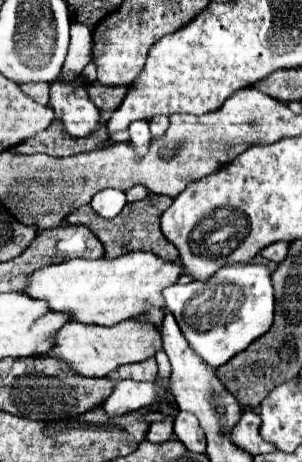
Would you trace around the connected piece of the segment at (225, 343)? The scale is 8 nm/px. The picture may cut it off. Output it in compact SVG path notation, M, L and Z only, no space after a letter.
M234 264L222 266L204 282L194 280L190 284L174 284L164 290L166 308L174 314L192 350L206 360L206 364L220 368L234 354L268 332L274 316L270 274L272 272L264 264Z

